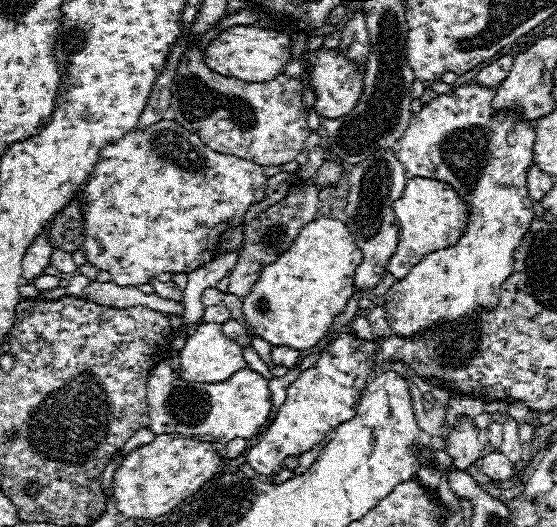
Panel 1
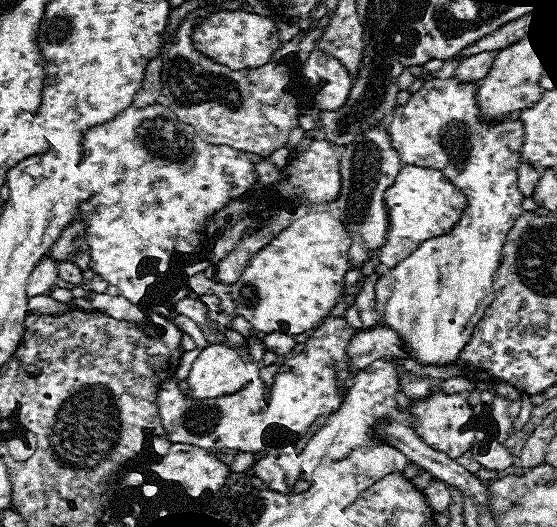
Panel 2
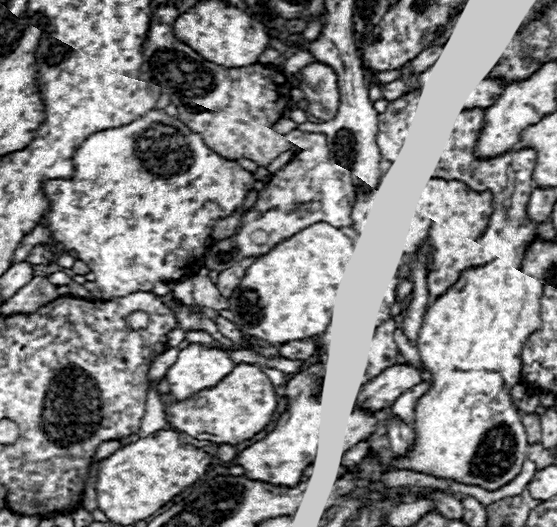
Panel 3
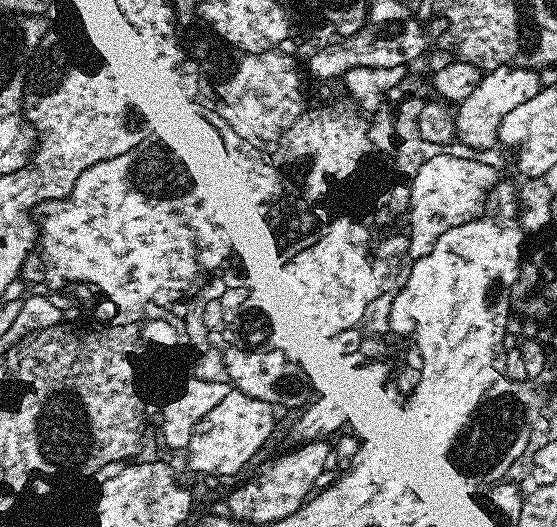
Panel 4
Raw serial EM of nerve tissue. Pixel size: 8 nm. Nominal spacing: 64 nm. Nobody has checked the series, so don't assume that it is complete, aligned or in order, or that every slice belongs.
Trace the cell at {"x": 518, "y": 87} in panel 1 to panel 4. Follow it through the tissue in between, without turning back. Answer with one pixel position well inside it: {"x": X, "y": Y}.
{"x": 499, "y": 94}

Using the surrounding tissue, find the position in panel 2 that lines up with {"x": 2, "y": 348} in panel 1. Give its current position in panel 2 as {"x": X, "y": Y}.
{"x": 12, "y": 360}

